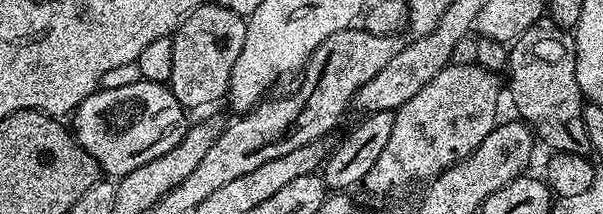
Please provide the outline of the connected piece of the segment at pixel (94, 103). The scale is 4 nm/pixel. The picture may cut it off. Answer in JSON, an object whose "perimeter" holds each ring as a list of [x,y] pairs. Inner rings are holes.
{"perimeter":[[[142,80],[133,84],[125,84],[125,88],[102,88],[90,94],[84,102],[73,112],[75,126],[73,133],[75,139],[97,160],[100,171],[112,179],[124,178],[133,168],[141,168],[141,164],[149,164],[149,160],[157,160],[157,156],[169,152],[185,136],[189,125],[188,111],[173,96],[170,85],[162,82],[144,82]]]}

